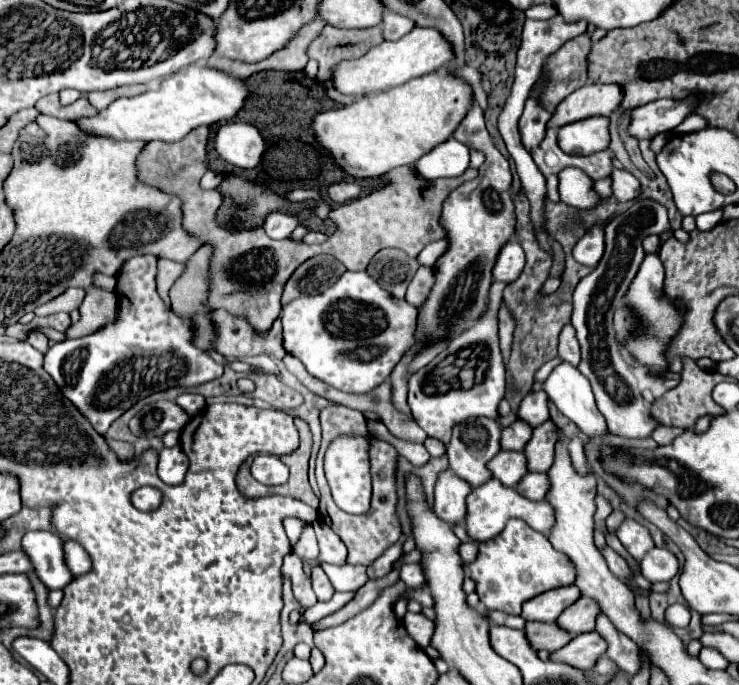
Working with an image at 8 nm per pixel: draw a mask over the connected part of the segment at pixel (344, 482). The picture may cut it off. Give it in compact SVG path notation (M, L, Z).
M341 435L326 450L324 458L324 472L326 480L332 490L332 498L336 506L348 514L364 514L370 508L370 458L368 458L368 448L370 448L370 438L368 436Z

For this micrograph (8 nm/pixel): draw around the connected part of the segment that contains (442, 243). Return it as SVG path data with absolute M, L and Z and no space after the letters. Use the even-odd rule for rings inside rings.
M442 238L442 240L438 240L438 242L430 242L430 244L418 254L420 264L424 264L424 266L434 266L436 260L446 252L446 248L448 248L446 242L448 242L446 238Z

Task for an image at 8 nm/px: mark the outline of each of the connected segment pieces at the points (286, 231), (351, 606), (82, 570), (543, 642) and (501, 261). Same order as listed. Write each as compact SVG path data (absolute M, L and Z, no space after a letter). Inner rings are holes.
M272 212L272 214L268 214L268 218L264 222L266 234L274 240L290 238L290 234L294 232L296 226L300 226L300 218L290 212Z
M392 570L392 572L390 572L388 576L384 576L384 578L366 582L366 584L354 594L354 598L352 598L344 608L340 608L338 612L334 612L334 614L330 614L330 616L326 616L326 618L310 624L310 628L312 628L314 632L318 632L318 630L324 630L324 628L330 628L330 626L338 626L338 624L346 622L346 620L352 618L356 612L360 612L366 604L372 604L372 598L378 596L378 590L380 590L380 588L386 588L388 584L394 584L396 580L398 580L398 570Z
M72 540L66 542L66 564L74 576L82 576L92 570L92 560L88 552L78 542L72 542Z
M528 622L526 636L536 650L548 650L548 652L560 650L574 638L570 632L562 630L556 622Z
M512 238L498 252L498 258L496 258L496 264L492 270L492 280L512 282L520 274L520 268L524 268L524 250Z

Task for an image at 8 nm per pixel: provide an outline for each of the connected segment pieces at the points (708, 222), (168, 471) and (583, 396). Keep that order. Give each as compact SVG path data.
M722 210L704 212L704 214L696 216L696 228L698 230L708 230L708 228L714 228L720 220L722 220Z
M180 445L163 448L158 460L162 462L162 482L164 484L176 486L184 480L186 470L189 468L189 461Z
M560 364L552 370L552 374L544 380L544 382L535 382L532 386L531 391L544 390L550 400L556 404L556 408L566 416L570 418L578 430L582 434L586 434L588 438L602 438L606 436L606 420L604 416L600 414L600 410L596 408L596 400L592 396L592 388L588 384L588 380L584 380L582 372L578 372L578 368L572 368L570 364Z

